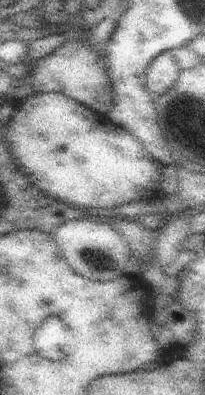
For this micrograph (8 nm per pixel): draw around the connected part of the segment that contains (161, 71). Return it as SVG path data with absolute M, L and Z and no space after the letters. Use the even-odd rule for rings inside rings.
M174 50L159 54L146 71L145 83L151 95L156 98L170 90L182 72Z

